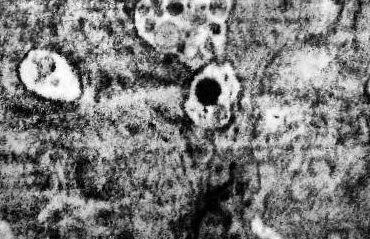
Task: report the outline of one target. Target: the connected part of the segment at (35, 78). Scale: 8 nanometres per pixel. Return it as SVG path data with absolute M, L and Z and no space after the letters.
M32 48L18 66L18 76L22 86L42 98L42 100L50 100L56 104L74 104L78 100L78 96L82 94L82 84L80 84L80 76L74 72L74 64L58 50L54 48Z

